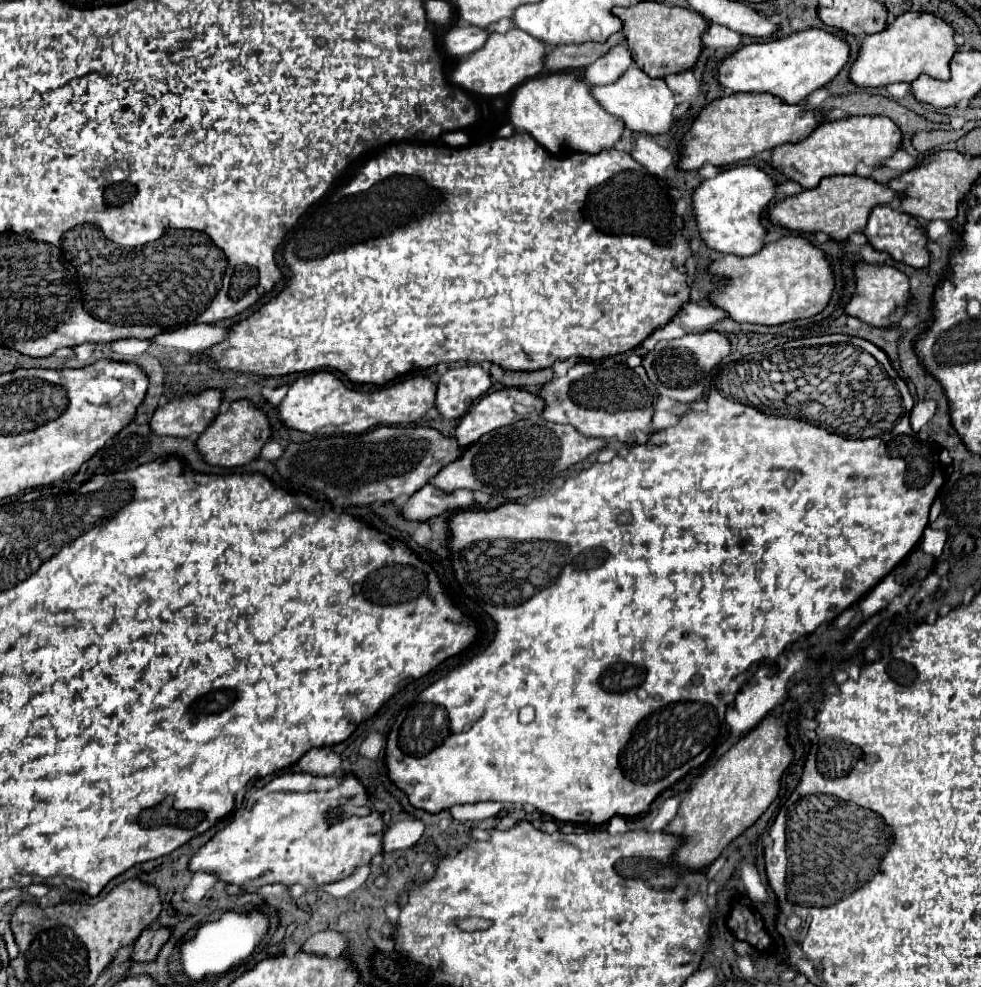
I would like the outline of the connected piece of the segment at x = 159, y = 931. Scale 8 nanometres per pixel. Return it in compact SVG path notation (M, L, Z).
M151 928L151 930L141 932L137 942L133 944L131 960L135 960L135 962L151 962L151 960L155 960L161 946L169 940L169 934L171 932L167 928Z

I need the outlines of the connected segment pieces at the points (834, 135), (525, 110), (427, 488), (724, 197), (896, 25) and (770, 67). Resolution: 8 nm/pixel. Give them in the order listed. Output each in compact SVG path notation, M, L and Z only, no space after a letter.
M849 116L841 120L825 120L805 140L773 148L767 162L787 180L797 182L801 188L815 188L825 176L855 174L857 164L879 166L879 162L893 156L899 146L901 136L895 124L885 120L885 116Z
M559 72L557 76L541 76L527 80L515 90L509 120L517 132L531 134L543 148L555 156L563 152L587 152L595 154L613 148L621 138L623 124L613 120L603 108L597 108L593 96L589 96L589 86L571 74Z
M425 484L421 490L417 490L403 506L401 514L405 520L431 520L439 514L447 514L453 510L463 510L473 506L473 492L469 490L457 490L457 492L443 492L431 484Z
M757 166L721 170L715 178L703 180L691 194L691 208L705 246L715 252L735 256L751 256L761 250L765 238L763 214L773 202L773 196L775 182Z
M903 12L891 24L887 24L883 32L865 36L865 40L861 42L857 60L851 64L849 80L857 86L887 86L891 82L911 82L921 74L929 74L937 80L949 80L949 60L953 58L957 50L953 36L955 36L953 28L947 22L943 22L939 16L933 16L927 12Z
M803 30L785 38L775 38L769 42L753 42L741 46L729 58L717 62L715 80L721 88L731 92L769 92L781 98L785 104L803 102L813 90L823 88L831 82L837 72L847 64L849 46L845 40L825 32L825 30Z

